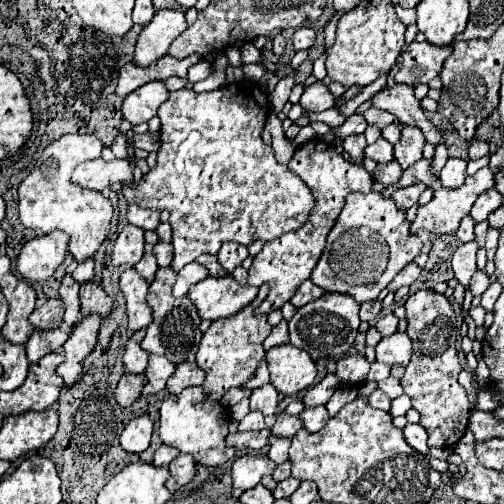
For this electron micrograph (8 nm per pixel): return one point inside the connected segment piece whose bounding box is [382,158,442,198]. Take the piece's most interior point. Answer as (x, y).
(419, 172)

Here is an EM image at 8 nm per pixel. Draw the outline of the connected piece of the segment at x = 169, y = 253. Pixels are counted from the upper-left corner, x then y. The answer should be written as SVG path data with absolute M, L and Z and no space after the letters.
M158 242L158 244L154 246L152 254L156 256L160 268L170 266L170 262L172 262L172 258L174 258L174 250L172 250L172 246L170 246L170 244L162 244L162 242Z

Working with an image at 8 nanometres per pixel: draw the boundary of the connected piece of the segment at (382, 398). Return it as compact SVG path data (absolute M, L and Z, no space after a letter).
M374 390L372 394L370 394L370 404L374 406L374 408L380 408L380 410L390 410L390 398L382 392L382 390Z

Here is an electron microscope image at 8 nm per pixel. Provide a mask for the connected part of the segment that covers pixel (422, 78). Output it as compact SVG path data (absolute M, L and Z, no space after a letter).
M412 42L402 52L402 66L394 74L396 84L428 84L442 70L444 60L452 54L452 46L432 46L430 42Z

